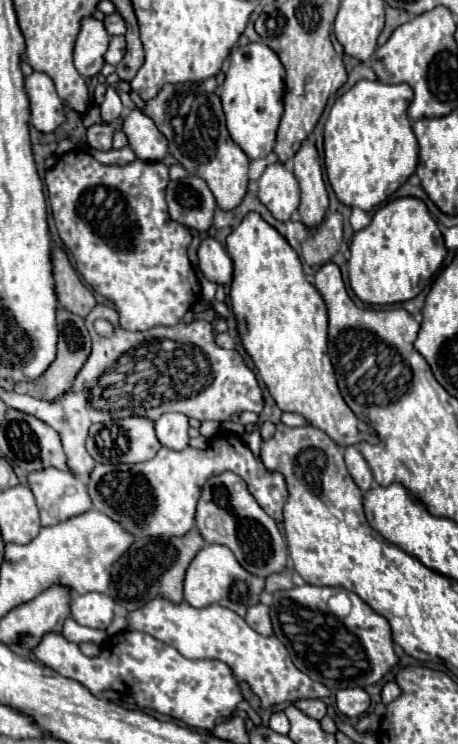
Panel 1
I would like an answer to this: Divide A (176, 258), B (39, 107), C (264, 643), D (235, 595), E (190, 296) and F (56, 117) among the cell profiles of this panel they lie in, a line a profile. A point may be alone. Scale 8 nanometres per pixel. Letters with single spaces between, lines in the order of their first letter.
A E
B F
C
D

